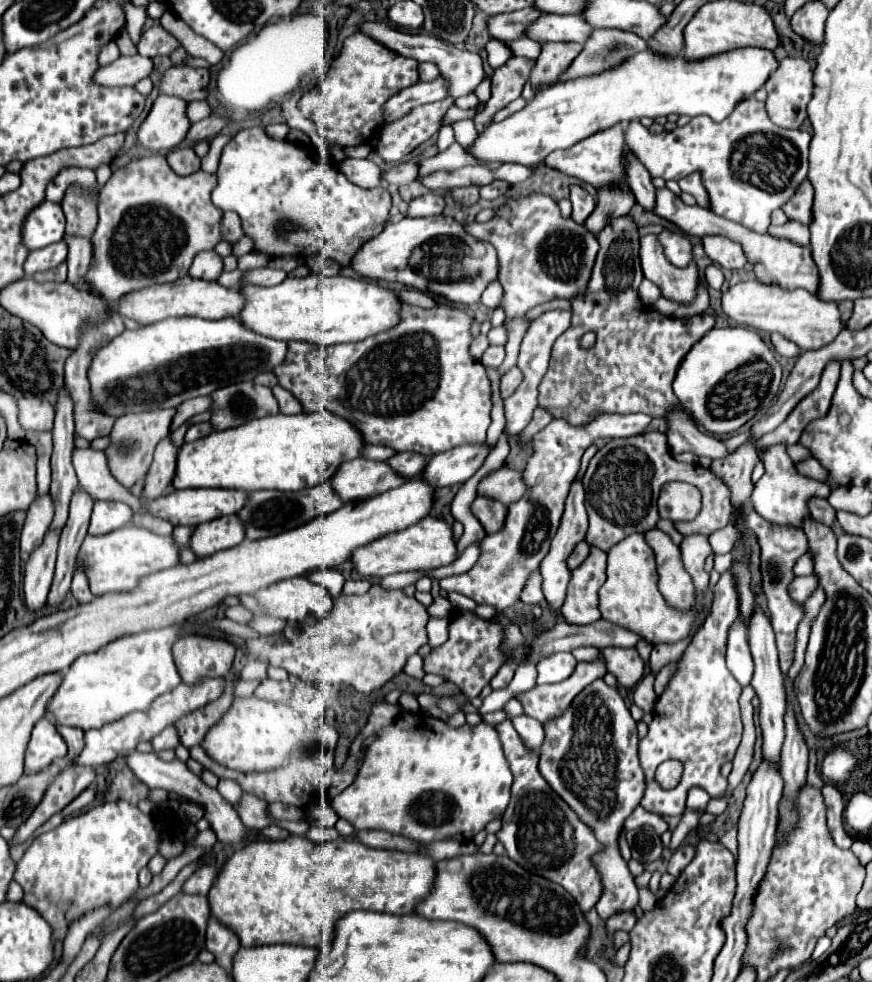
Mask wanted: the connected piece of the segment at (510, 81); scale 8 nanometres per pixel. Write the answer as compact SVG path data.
M511 57L511 63L507 61L503 67L495 69L495 73L491 77L491 81L493 81L493 95L487 101L485 109L474 118L475 126L479 132L493 121L493 115L499 109L503 109L509 102L520 97L532 68L533 61L523 59L523 57Z

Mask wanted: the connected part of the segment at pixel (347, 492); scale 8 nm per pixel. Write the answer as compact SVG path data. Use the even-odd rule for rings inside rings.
M359 457L343 463L329 483L345 503L353 503L395 489L403 485L405 479L399 477L399 473L395 473L385 461Z

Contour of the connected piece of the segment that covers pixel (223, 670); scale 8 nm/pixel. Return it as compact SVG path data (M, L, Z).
M185 635L175 643L173 657L183 683L197 685L203 679L227 677L233 665L235 647L223 639Z

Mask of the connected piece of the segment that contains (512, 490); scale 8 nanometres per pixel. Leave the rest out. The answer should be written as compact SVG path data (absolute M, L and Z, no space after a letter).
M501 467L499 471L493 471L491 475L481 479L477 493L485 497L493 497L505 505L511 505L527 493L527 485L523 481L521 471Z

